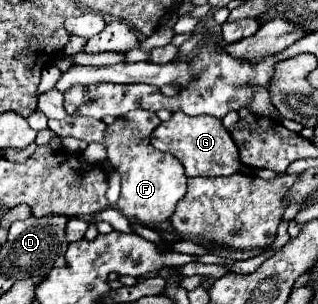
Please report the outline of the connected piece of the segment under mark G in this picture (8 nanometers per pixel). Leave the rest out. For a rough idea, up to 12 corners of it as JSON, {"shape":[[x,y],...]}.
{"shape":[[173,113],[151,145],[187,177],[233,175],[239,151],[221,119]]}

